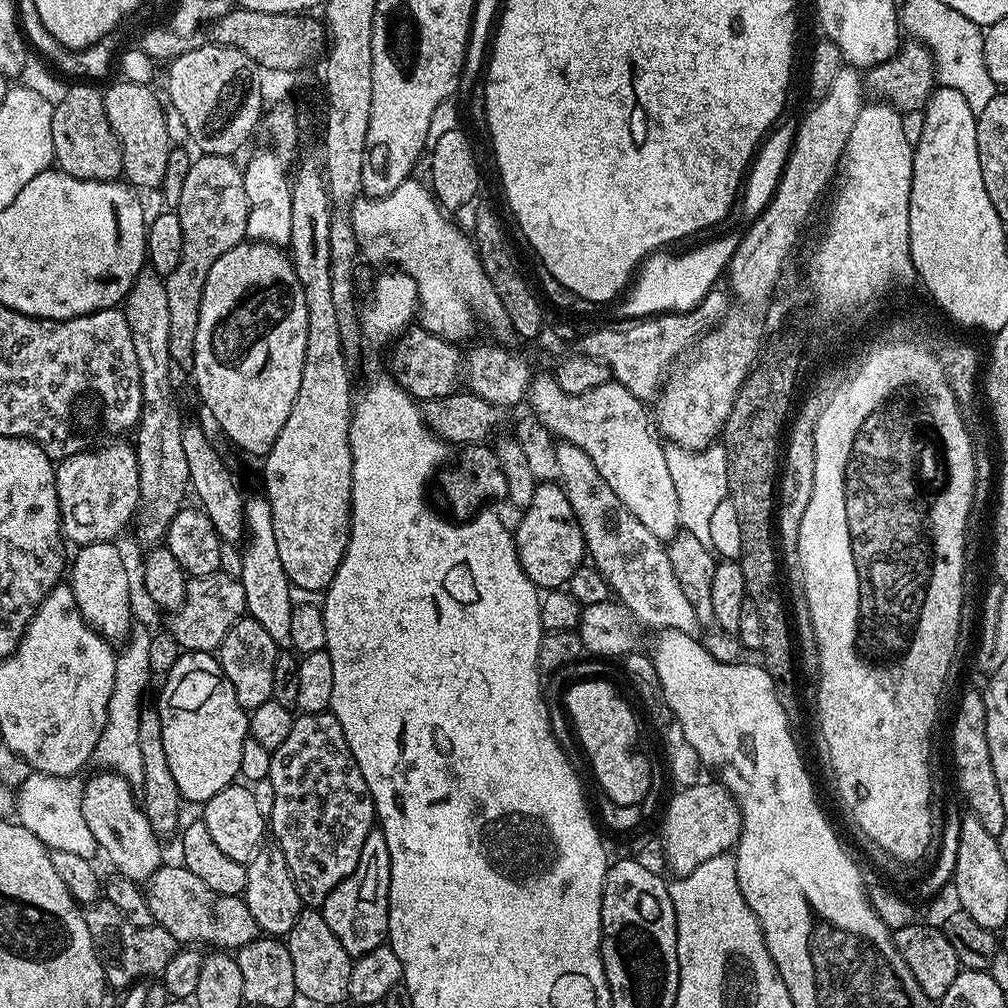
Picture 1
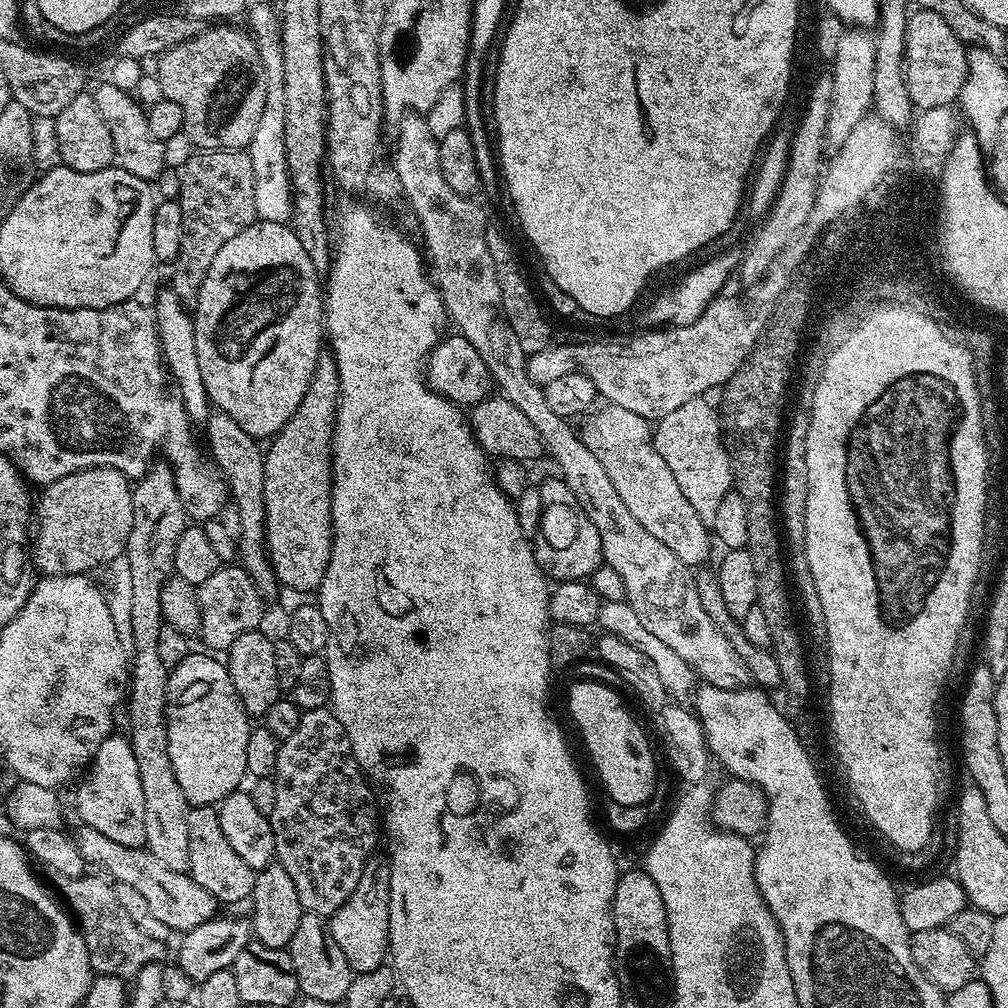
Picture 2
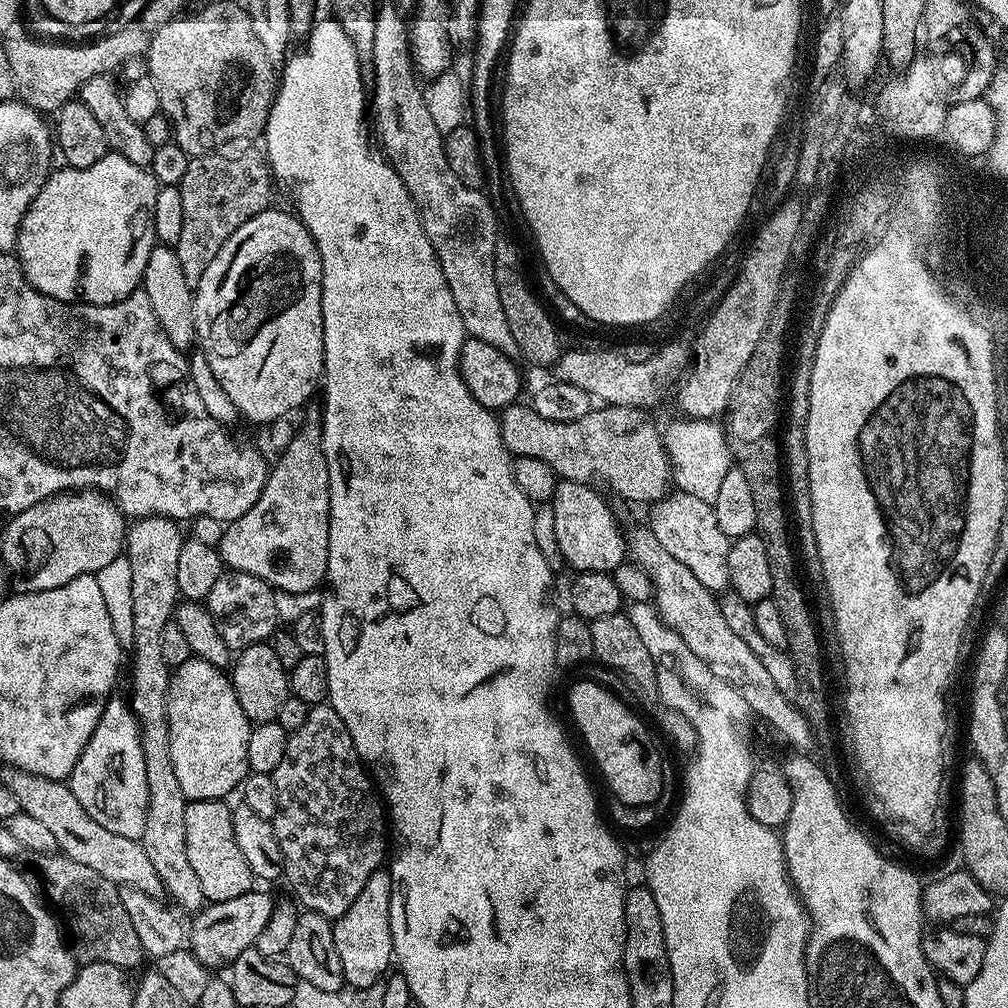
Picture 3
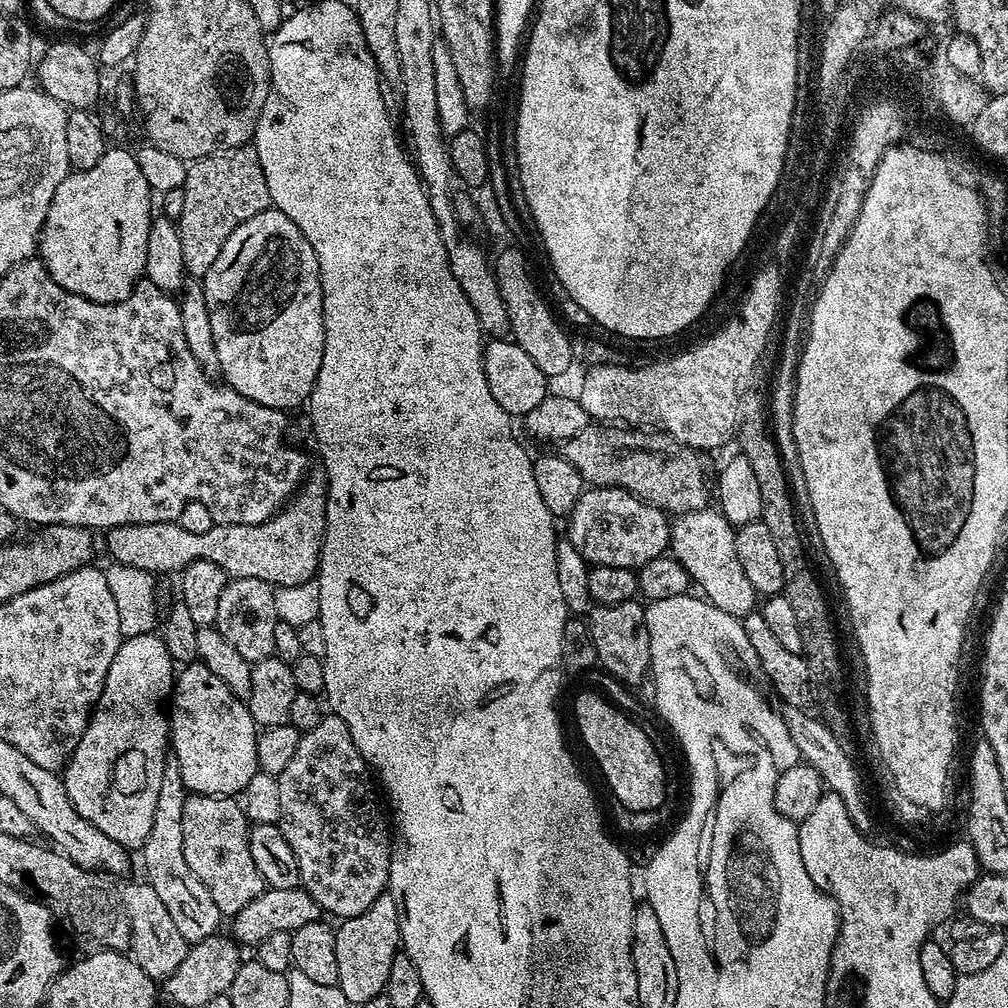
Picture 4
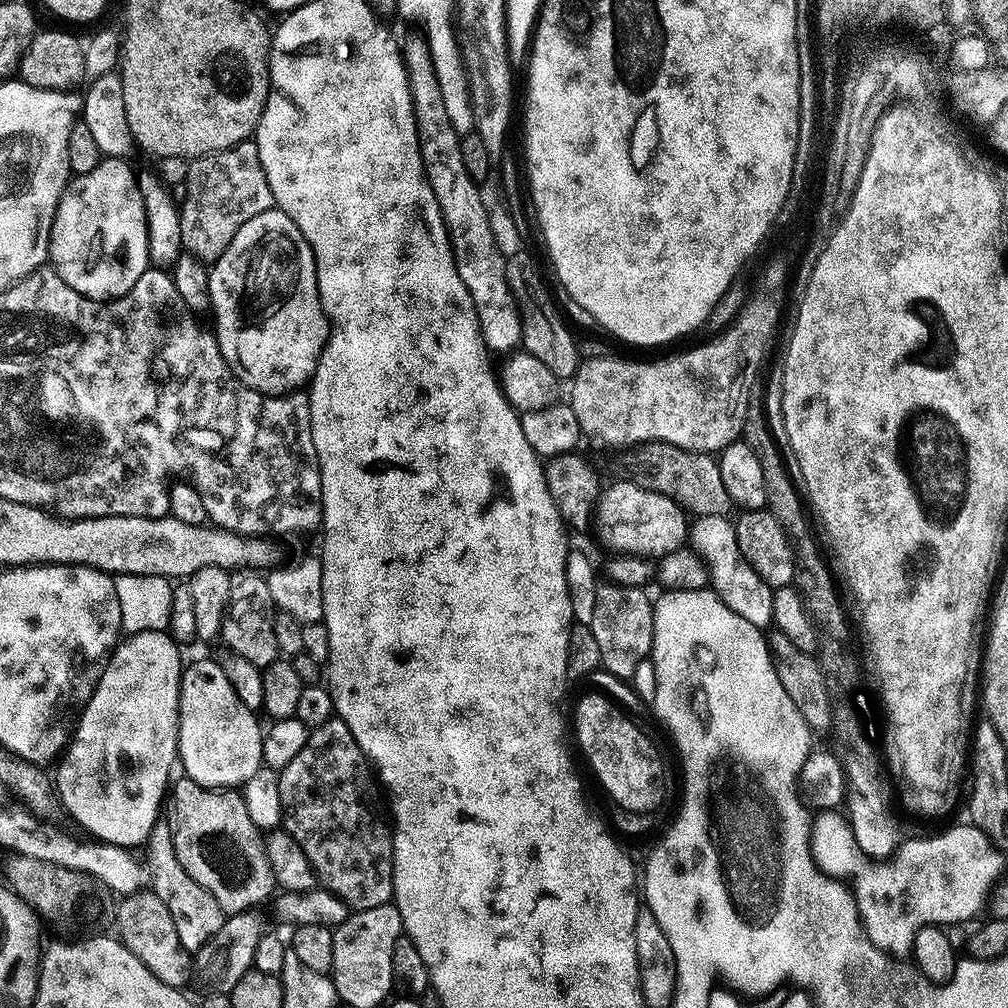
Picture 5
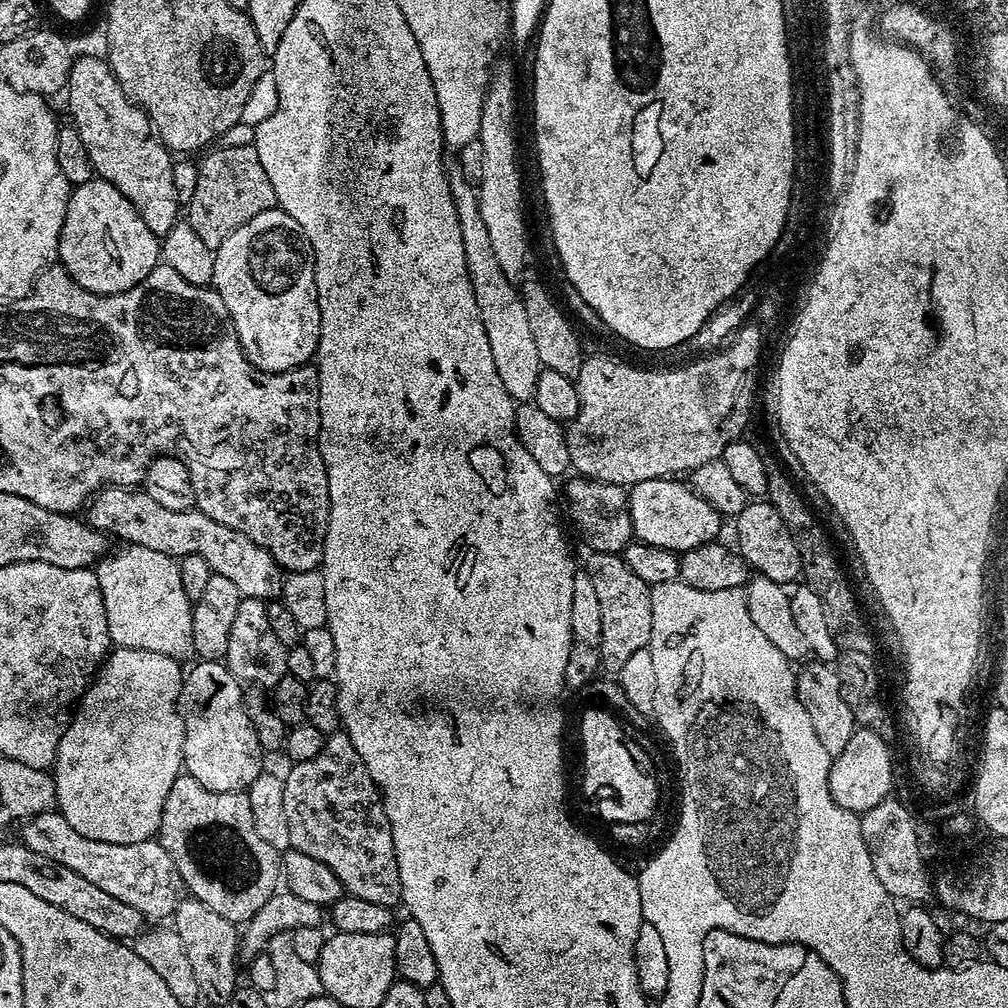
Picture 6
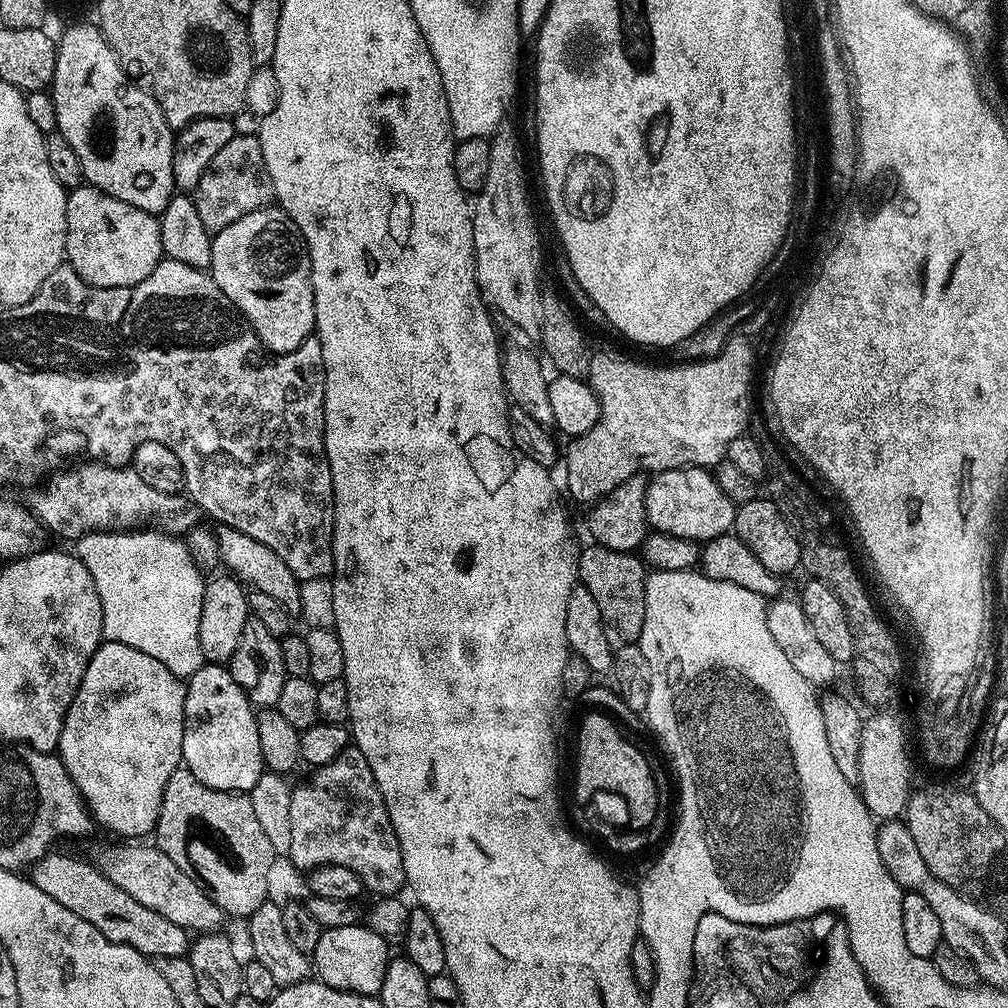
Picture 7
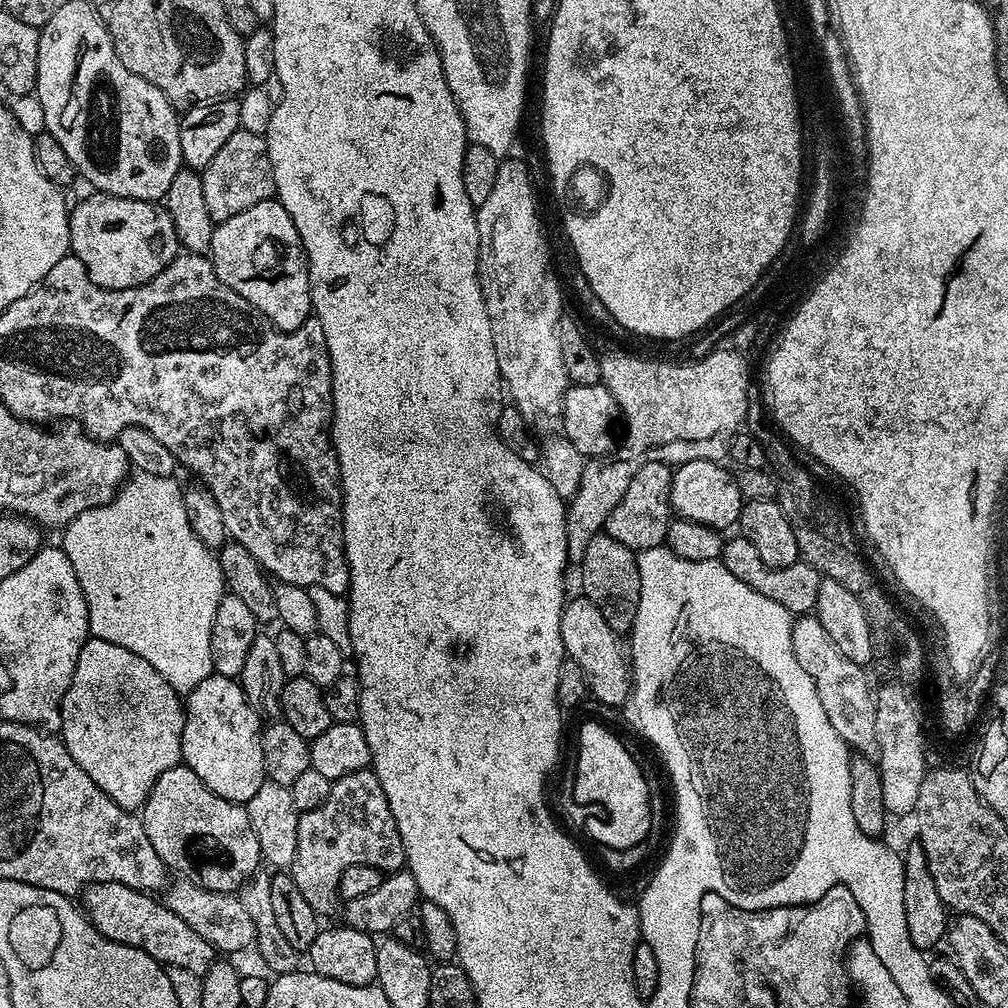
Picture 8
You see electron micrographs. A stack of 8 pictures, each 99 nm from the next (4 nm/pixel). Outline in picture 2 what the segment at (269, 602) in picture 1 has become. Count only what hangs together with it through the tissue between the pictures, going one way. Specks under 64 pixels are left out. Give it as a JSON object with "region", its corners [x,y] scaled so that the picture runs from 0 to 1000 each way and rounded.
{"region":[[[217,407],[207,408],[206,444],[210,447],[209,455],[213,463],[220,469],[226,479],[229,499],[236,506],[238,518],[238,543],[236,545],[236,560],[248,569],[252,581],[256,581],[259,591],[270,593],[275,590],[276,576],[274,566],[266,556],[266,541],[262,539],[262,515],[264,502],[262,501],[262,450],[263,445],[257,444],[255,434],[244,431],[228,411]]]}

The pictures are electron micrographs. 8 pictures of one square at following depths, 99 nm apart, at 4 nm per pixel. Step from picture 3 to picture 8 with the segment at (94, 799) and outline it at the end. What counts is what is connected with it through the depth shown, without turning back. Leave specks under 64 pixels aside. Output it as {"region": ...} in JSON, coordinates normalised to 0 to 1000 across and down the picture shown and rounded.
{"region":[[[88,633],[77,649],[77,657],[73,661],[73,673],[69,677],[69,685],[62,692],[60,701],[60,725],[65,744],[69,744],[69,752],[93,772],[93,780],[97,780],[117,800],[135,804],[142,799],[149,788],[153,776],[165,764],[180,757],[179,741],[181,740],[181,724],[183,723],[183,698],[180,688],[175,687],[145,657],[145,653],[137,653],[137,649],[129,649],[125,641],[113,641],[113,637]]]}

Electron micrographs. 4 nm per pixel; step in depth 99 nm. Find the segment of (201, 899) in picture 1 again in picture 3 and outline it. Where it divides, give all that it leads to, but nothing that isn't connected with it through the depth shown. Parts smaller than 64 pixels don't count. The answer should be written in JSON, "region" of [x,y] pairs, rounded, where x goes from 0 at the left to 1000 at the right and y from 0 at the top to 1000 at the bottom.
{"region":[[[11,760],[3,764],[2,777],[8,781],[10,788],[14,788],[17,803],[45,817],[53,825],[61,846],[74,855],[81,855],[119,881],[141,883],[141,887],[156,891],[164,888],[161,871],[157,871],[142,837],[138,833],[121,831],[121,827],[112,827],[110,823],[105,823],[105,819],[97,819],[97,815],[81,804],[81,796],[73,792],[70,781],[64,775],[42,772]]]}

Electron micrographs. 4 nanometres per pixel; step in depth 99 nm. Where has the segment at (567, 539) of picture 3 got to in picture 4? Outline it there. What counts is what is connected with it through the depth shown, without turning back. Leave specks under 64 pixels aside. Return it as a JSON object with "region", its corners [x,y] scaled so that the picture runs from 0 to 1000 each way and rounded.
{"region":[[[584,483],[563,513],[562,534],[584,561],[613,562],[634,565],[642,556],[664,547],[667,526],[664,513],[655,504],[638,500],[616,484]]]}

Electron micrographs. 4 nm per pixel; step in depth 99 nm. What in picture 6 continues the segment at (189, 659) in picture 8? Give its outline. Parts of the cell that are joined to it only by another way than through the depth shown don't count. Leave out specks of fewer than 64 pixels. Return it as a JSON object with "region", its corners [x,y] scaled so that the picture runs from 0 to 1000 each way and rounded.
{"region":[[[138,542],[127,547],[131,548],[115,552],[112,556],[100,555],[93,563],[105,601],[108,636],[117,643],[140,643],[166,651],[182,652],[182,647],[188,646],[190,637],[191,598],[181,581],[178,559],[165,550],[148,548],[146,544]]]}

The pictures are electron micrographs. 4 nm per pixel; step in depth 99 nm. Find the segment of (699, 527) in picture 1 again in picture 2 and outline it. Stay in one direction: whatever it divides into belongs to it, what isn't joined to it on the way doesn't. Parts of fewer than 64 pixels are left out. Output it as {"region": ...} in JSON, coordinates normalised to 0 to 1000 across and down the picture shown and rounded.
{"region":[[[690,394],[653,416],[648,426],[648,437],[653,450],[657,450],[657,456],[672,475],[677,490],[692,507],[696,518],[704,524],[713,499],[727,485],[728,469],[718,438],[713,408],[708,401],[706,403],[699,397],[699,394]]]}

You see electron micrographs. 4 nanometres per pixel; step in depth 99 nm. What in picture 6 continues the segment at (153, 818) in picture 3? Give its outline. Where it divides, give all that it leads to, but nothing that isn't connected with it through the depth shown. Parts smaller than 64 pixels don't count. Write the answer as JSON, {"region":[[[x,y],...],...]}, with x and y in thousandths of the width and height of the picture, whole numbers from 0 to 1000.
{"region":[[[186,891],[187,893],[180,892],[176,896],[175,903],[173,906],[173,920],[177,923],[177,931],[181,931],[181,938],[185,938],[185,946],[188,950],[188,958],[192,962],[192,970],[198,974],[199,985],[203,989],[205,988],[219,988],[219,990],[225,990],[229,988],[231,980],[235,979],[236,972],[233,972],[230,968],[221,968],[221,964],[226,964],[230,960],[230,950],[234,950],[236,946],[235,938],[232,936],[232,929],[230,933],[230,925],[232,925],[232,918],[230,918],[227,913],[220,911],[220,907],[212,907],[212,903],[208,903],[208,899],[204,899],[204,895],[195,893],[193,891]]]}

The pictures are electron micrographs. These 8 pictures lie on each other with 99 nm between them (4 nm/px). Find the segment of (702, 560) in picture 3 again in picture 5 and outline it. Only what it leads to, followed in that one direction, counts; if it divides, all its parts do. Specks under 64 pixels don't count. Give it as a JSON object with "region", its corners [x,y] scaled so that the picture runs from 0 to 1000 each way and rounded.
{"region":[[[691,512],[685,522],[686,543],[700,556],[704,563],[704,579],[711,591],[728,609],[740,613],[749,623],[758,625],[765,620],[768,609],[768,584],[756,577],[752,569],[740,558],[736,546],[732,546],[730,521],[722,512]]]}

